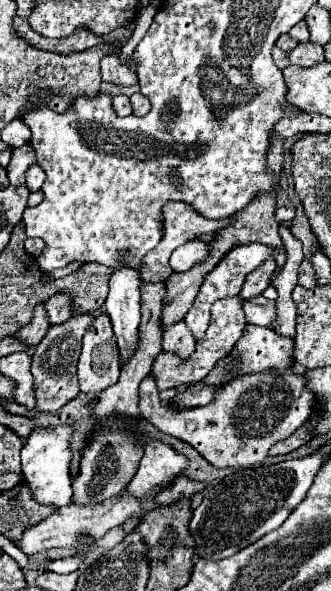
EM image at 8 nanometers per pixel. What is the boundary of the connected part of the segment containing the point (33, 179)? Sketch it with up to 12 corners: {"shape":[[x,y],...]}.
{"shape":[[38,164],[26,170],[26,186],[32,192],[42,188],[44,170]]}

